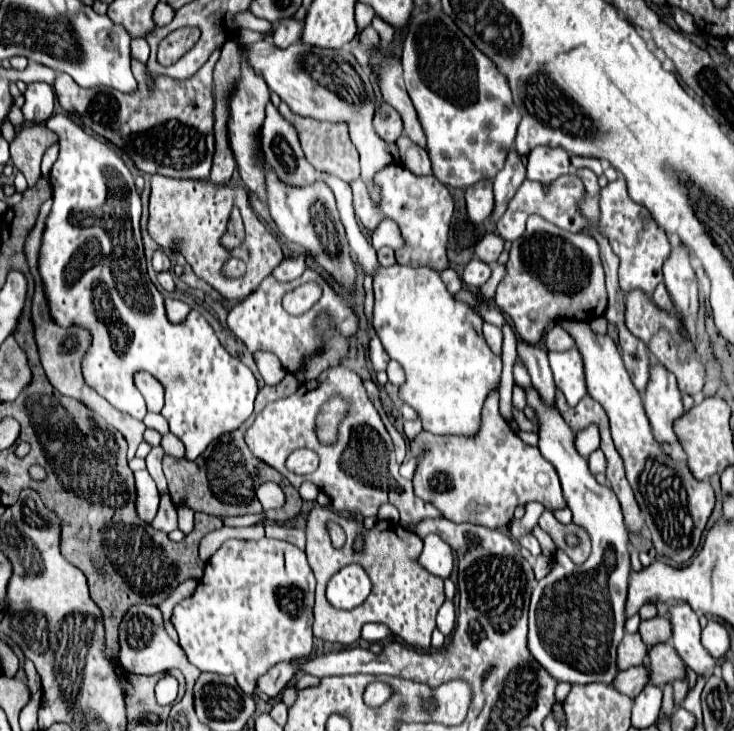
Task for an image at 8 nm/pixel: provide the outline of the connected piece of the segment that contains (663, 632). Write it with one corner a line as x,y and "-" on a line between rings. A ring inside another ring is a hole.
654,617
640,623
640,635
646,645
666,643
672,637
672,621
668,617

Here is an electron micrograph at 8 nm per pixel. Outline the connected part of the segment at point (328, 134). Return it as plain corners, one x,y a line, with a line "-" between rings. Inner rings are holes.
280,103
278,109
288,121
294,121
294,127
298,129
298,135
300,135
304,155
318,171
328,171
328,173
334,173
340,177
350,177
350,175
358,177
360,175
360,163
358,163
360,155
348,137
348,125
346,123
328,123
328,121
322,123
318,119
300,117
300,115
292,113
290,109
286,109
284,103

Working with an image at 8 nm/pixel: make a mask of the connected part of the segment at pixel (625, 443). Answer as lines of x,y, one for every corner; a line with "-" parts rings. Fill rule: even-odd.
562,319
556,323
564,323
564,329
574,337
576,347
584,357
588,395
596,399
610,417
614,445
624,459
628,483
646,519
656,553
676,563
690,561
700,545
702,531
714,509
714,489
710,481
696,481
684,463
672,461
660,449
660,443
654,439
650,421
644,413
640,393
624,369
622,355
610,335
592,333
590,325
584,321

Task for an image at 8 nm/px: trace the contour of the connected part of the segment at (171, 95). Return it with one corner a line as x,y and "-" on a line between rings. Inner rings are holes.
212,53
206,65
190,79
172,79
160,75
154,79
152,89
150,75
136,57
132,57
132,73
138,81
136,91
120,93
110,87
80,87
66,73
56,77
56,95
64,111
76,113
78,119
94,133
110,139
122,147
136,167
144,173
160,173
168,177
208,179
214,153
214,83
212,69
220,53

